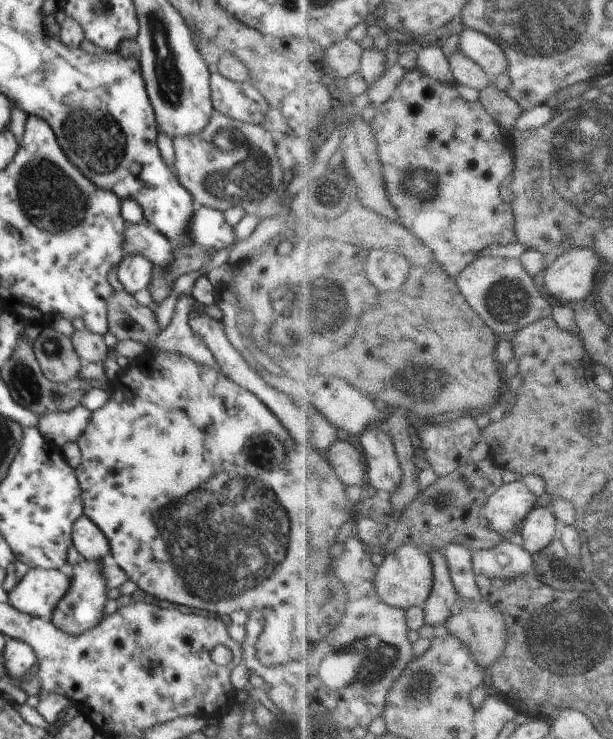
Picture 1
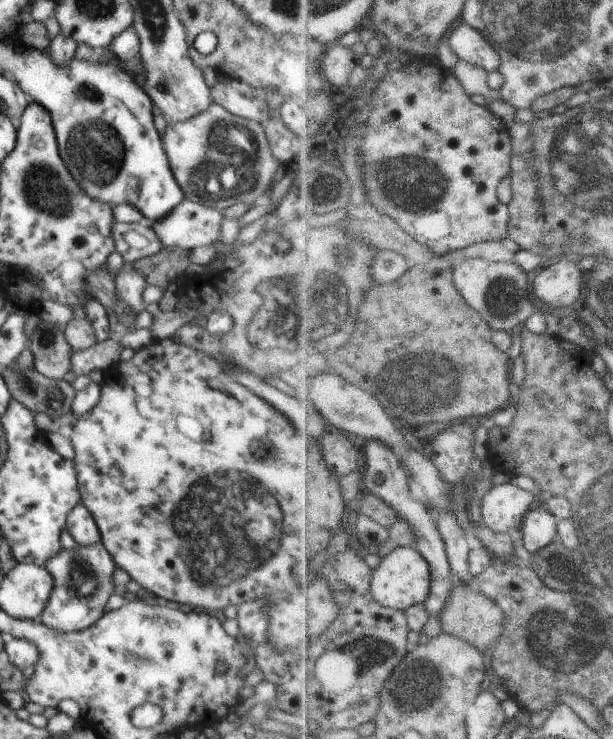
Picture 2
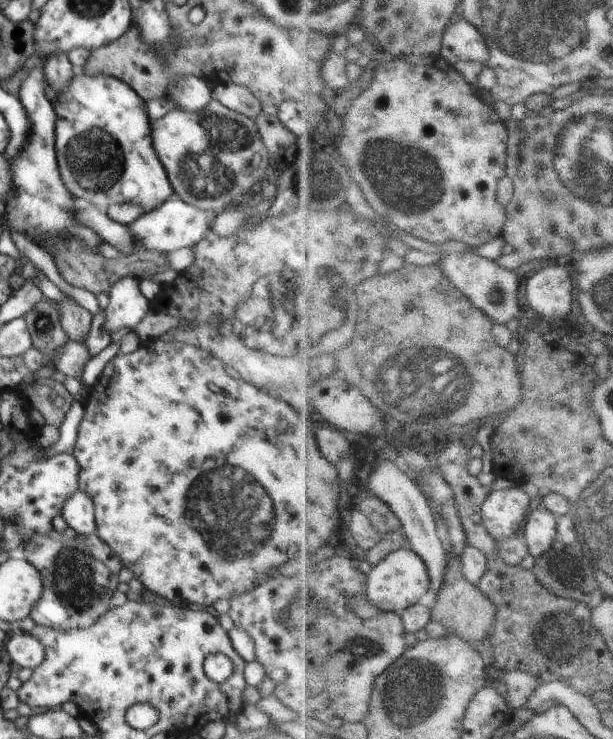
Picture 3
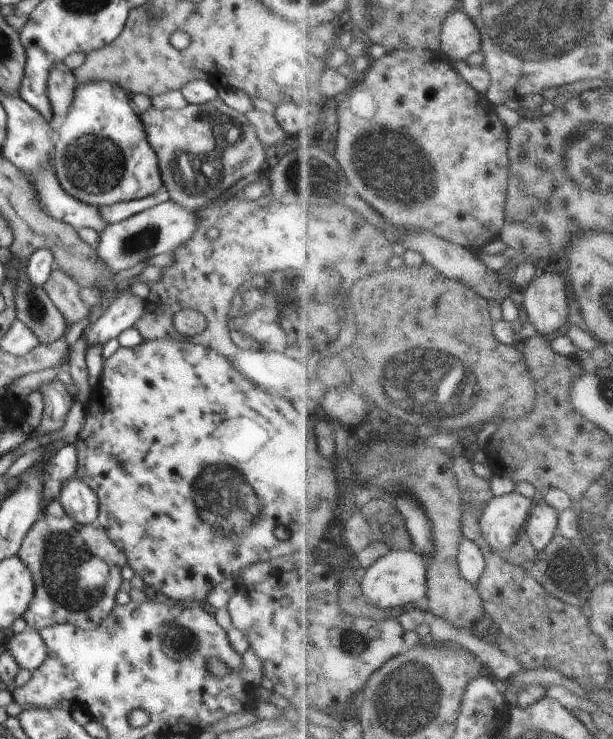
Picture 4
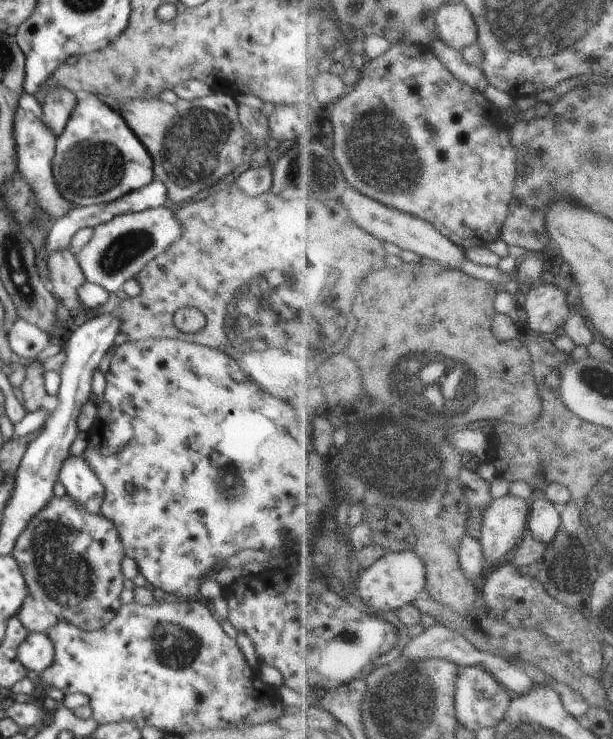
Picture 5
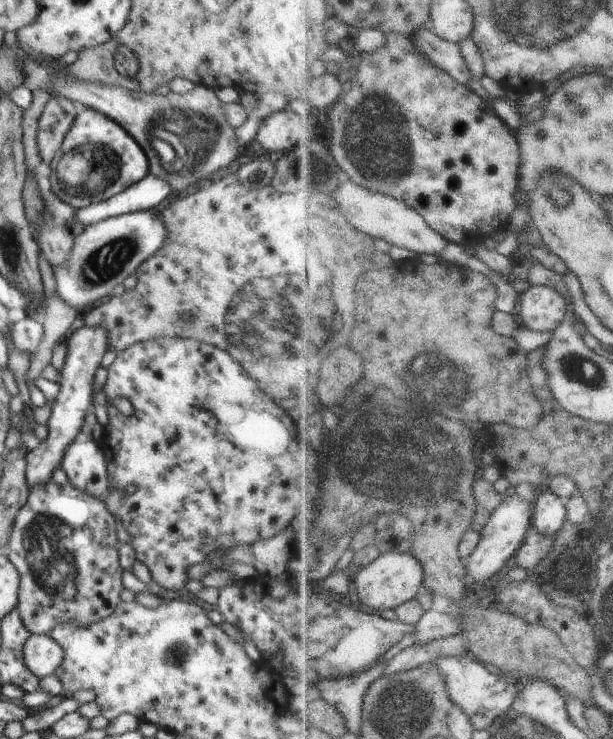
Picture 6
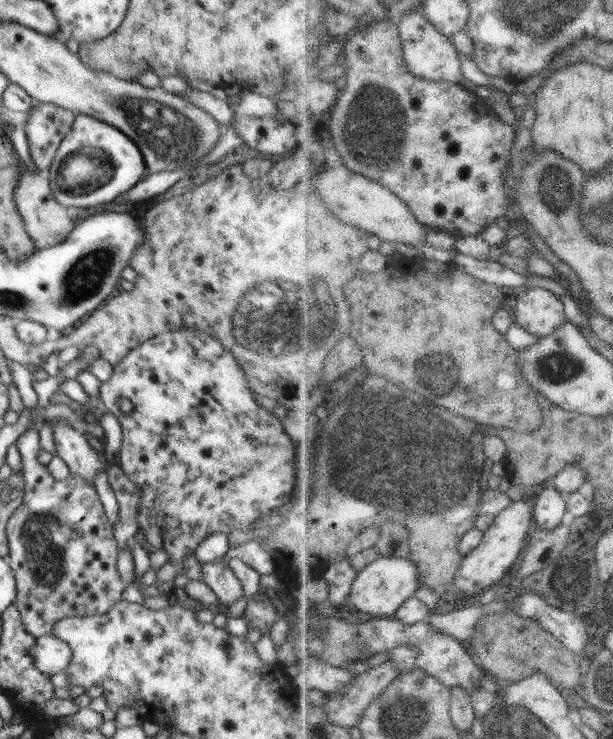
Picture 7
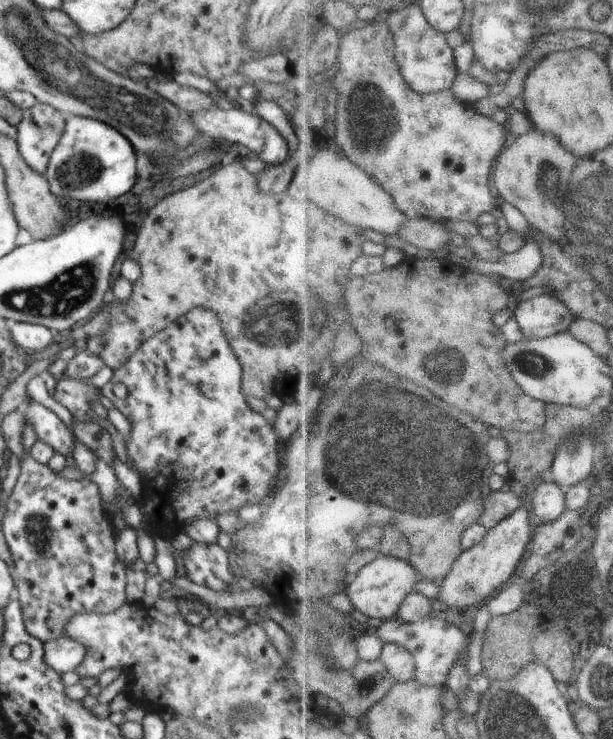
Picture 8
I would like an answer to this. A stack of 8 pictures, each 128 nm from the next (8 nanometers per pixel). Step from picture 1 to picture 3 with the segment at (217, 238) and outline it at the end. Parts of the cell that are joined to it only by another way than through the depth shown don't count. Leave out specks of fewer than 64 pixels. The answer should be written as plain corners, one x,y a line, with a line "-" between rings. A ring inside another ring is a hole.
174,194
155,210
141,215
127,228
135,241
136,250
145,249
166,255
182,248
193,248
199,244
212,231
211,226
216,216
214,211
195,208

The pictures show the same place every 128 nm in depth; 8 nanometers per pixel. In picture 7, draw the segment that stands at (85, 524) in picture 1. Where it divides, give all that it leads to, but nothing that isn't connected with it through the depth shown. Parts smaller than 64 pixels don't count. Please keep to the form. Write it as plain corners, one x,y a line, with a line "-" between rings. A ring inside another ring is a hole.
54,420
51,423
56,454
69,468
70,475
94,482
98,474
107,470
105,452
96,452
82,433
68,422

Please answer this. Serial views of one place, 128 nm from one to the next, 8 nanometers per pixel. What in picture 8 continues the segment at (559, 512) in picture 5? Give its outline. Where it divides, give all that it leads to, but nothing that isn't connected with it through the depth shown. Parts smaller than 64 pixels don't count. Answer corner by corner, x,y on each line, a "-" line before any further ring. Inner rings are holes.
543,482
533,494
533,513
542,525
554,524
564,516
567,492
556,482

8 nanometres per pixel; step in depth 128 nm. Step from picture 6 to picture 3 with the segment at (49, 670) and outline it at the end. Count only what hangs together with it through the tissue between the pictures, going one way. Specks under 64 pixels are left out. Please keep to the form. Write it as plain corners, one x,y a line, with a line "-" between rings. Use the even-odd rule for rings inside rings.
14,629
12,631
12,638
6,642
6,650
8,651
9,658
12,662
18,664
23,668
36,669
42,665
45,658
44,646
29,633
25,633
21,630

